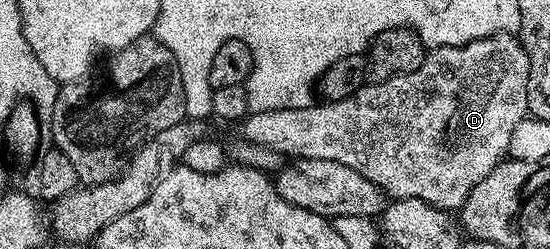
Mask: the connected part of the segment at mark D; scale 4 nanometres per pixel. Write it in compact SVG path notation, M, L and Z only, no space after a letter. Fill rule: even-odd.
M509 33L491 35L462 47L430 50L415 73L391 77L382 83L366 82L351 97L299 109L254 111L243 123L245 139L253 147L276 151L294 160L339 161L339 165L348 165L367 177L390 200L418 199L453 213L467 201L471 189L506 158L516 126L529 115L528 76L529 62L520 38Z

